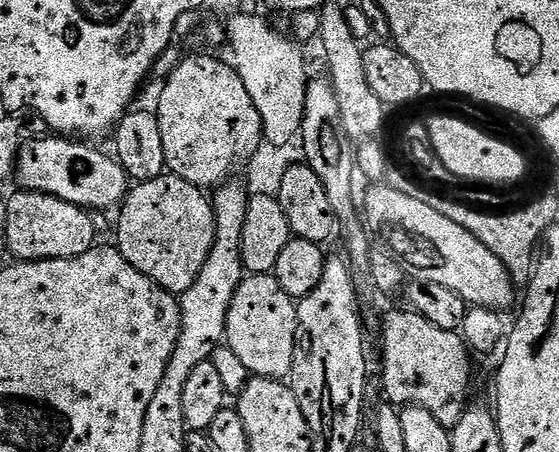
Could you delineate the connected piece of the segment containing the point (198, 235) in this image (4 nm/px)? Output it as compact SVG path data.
M165 173L145 183L136 183L124 197L119 208L120 220L116 223L115 246L126 257L138 273L150 277L162 289L177 297L184 294L194 281L198 281L198 273L202 273L202 265L210 257L210 249L214 249L214 209L212 199L201 188L190 185L190 181L182 181L182 177Z

